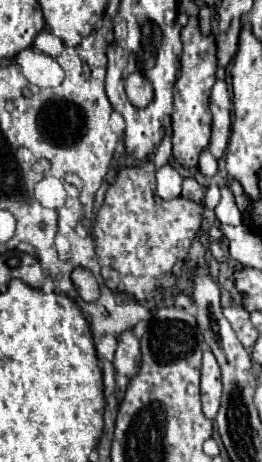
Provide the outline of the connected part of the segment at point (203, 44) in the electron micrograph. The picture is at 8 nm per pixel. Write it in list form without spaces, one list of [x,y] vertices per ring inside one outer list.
[[[191,16],[187,26],[181,30],[183,54],[181,54],[181,76],[175,82],[175,110],[171,116],[173,122],[173,158],[177,164],[189,170],[197,170],[199,154],[209,146],[211,138],[211,110],[209,110],[209,94],[215,84],[215,36],[203,36],[199,32],[197,16]]]

